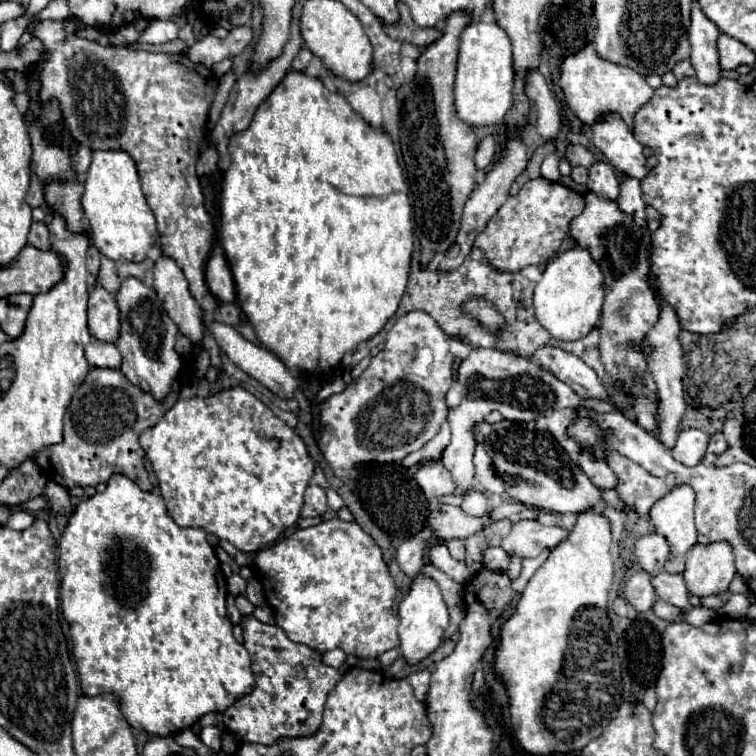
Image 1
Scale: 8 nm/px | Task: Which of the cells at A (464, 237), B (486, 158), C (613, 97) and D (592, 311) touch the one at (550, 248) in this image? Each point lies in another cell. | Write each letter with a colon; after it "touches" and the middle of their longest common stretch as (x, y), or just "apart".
A: touches (489, 219)
B: apart
C: apart
D: touches (550, 260)

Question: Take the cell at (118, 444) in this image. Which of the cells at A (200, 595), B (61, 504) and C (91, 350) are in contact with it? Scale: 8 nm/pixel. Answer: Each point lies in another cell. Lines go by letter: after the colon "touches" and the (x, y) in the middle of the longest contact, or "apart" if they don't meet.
A: touches (131, 480)
B: touches (58, 484)
C: touches (105, 367)

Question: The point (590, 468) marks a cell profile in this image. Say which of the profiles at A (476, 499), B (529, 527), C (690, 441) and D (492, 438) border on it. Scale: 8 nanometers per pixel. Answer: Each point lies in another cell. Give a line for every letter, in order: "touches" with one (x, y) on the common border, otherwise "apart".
A: apart
B: apart
C: apart
D: touches (588, 477)

